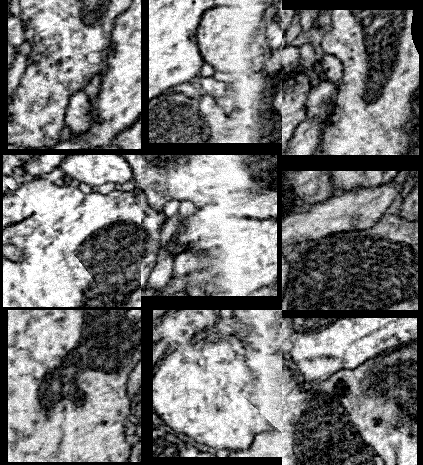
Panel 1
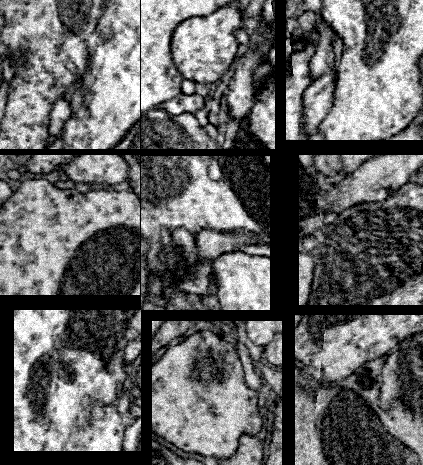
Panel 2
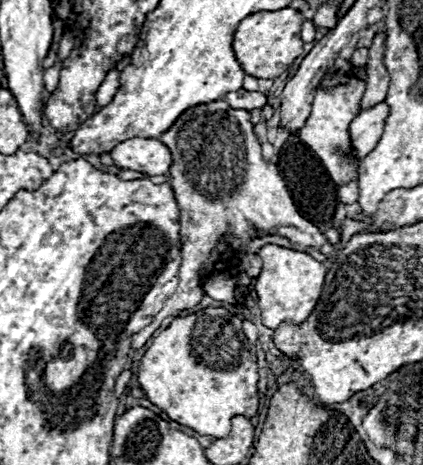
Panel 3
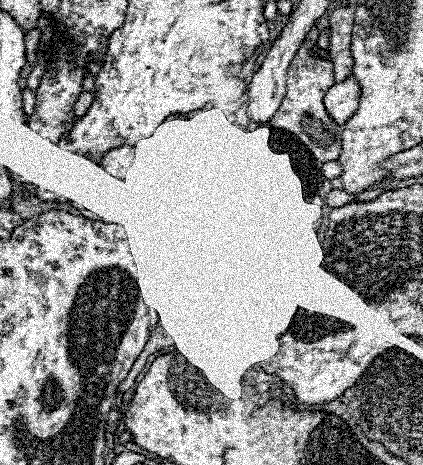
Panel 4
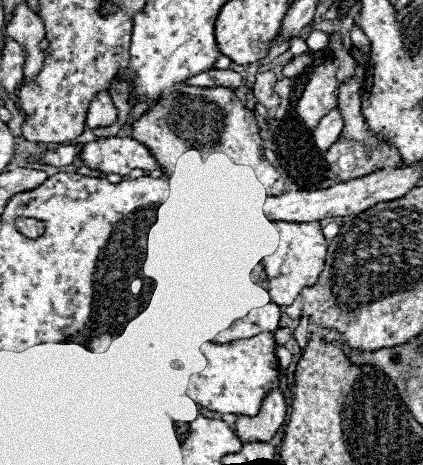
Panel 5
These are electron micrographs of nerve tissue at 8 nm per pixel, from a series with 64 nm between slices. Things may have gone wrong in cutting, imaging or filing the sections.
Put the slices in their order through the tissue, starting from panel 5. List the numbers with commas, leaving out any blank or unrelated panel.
5, 1, 2, 3, 4

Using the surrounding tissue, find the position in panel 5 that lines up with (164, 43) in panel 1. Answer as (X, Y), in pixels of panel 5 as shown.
(181, 37)

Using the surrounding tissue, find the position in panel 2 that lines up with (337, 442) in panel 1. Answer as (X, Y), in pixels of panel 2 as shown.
(364, 433)

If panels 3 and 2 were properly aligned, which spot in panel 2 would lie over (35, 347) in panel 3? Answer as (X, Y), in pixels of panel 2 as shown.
(35, 371)

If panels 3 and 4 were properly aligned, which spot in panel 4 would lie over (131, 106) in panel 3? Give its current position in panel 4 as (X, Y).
(109, 117)

